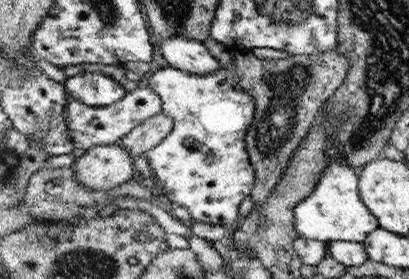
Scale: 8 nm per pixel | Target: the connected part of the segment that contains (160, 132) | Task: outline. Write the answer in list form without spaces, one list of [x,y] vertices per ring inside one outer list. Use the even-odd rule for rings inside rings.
[[[160,112],[159,115],[152,116],[150,119],[143,120],[138,127],[133,128],[130,134],[123,136],[118,141],[119,144],[127,147],[131,155],[138,156],[145,154],[151,148],[162,142],[173,127],[173,121]]]

